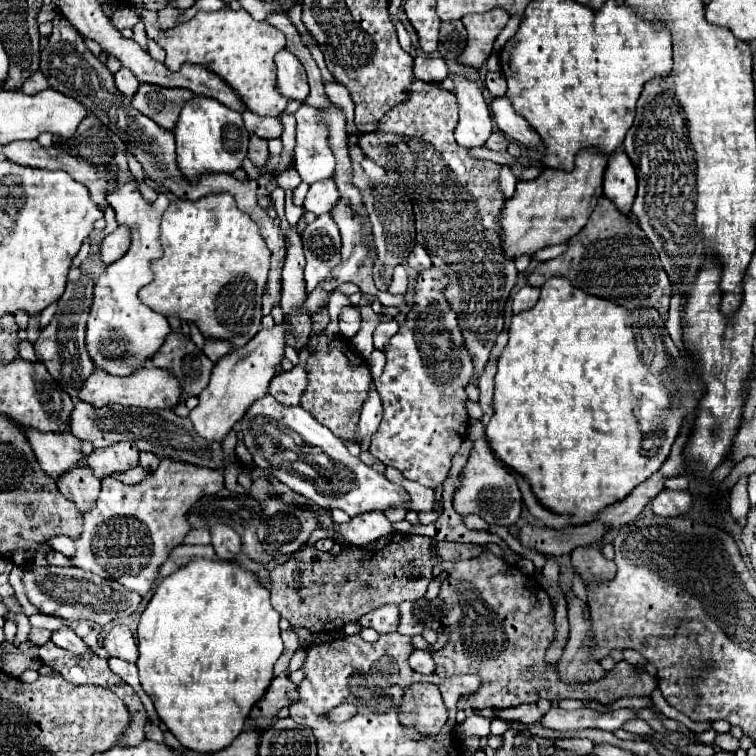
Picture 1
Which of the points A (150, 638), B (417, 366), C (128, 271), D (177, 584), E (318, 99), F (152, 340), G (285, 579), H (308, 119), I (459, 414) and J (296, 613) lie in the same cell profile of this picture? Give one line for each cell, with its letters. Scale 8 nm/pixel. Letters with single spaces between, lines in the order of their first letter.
A D
B I
C F
E
G J
H

